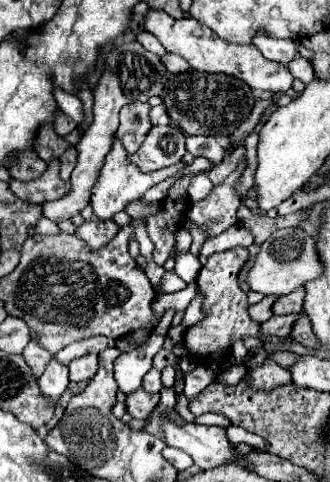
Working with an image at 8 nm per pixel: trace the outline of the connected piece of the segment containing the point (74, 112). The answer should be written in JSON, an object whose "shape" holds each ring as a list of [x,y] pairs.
{"shape":[[[57,88],[57,90],[55,90],[55,100],[57,100],[59,108],[61,108],[61,110],[71,118],[71,120],[75,120],[77,126],[83,126],[85,118],[83,118],[81,102],[79,102],[77,96],[71,96],[71,94],[67,94],[67,92],[63,92],[63,90]]]}

